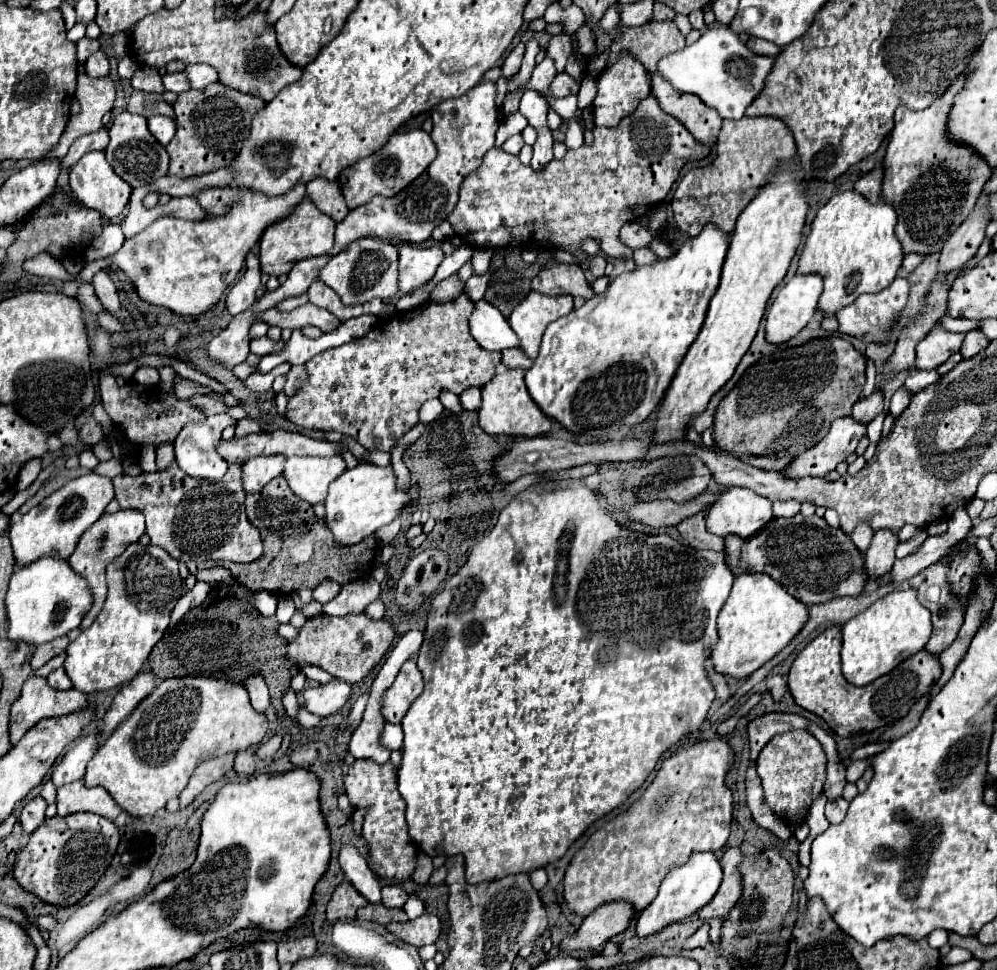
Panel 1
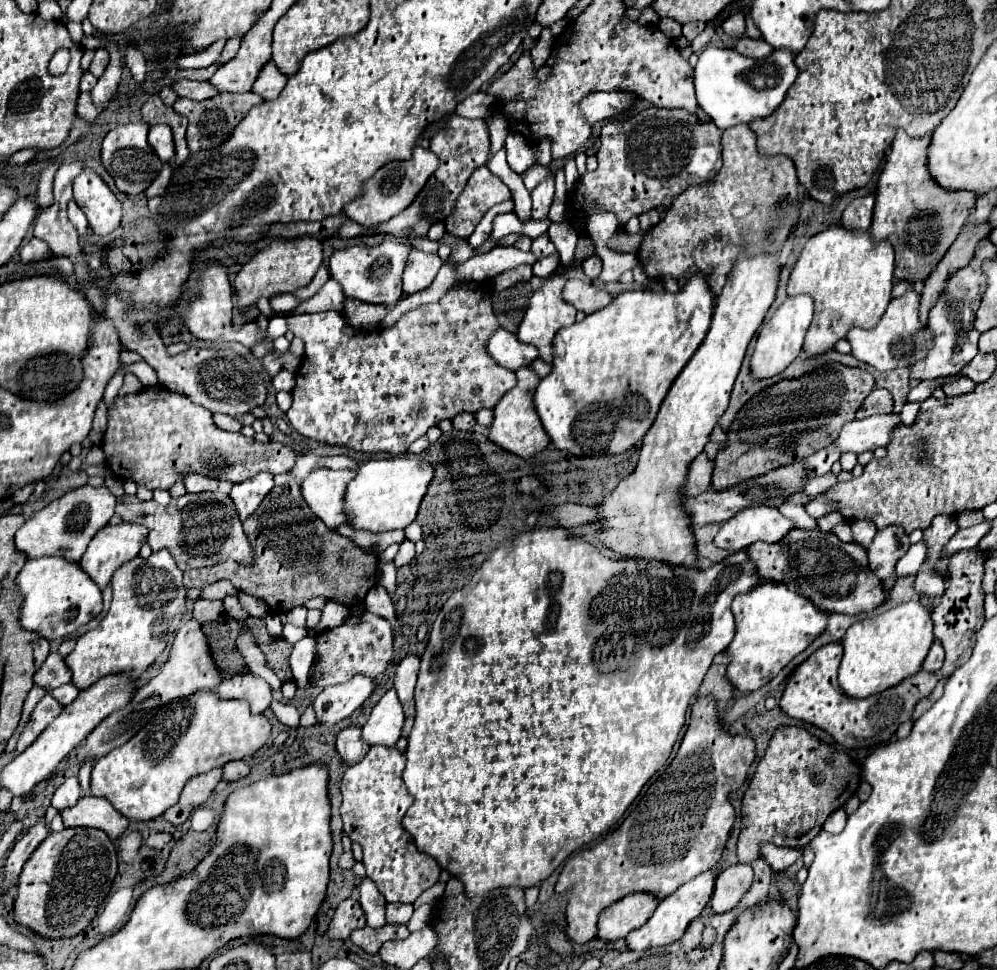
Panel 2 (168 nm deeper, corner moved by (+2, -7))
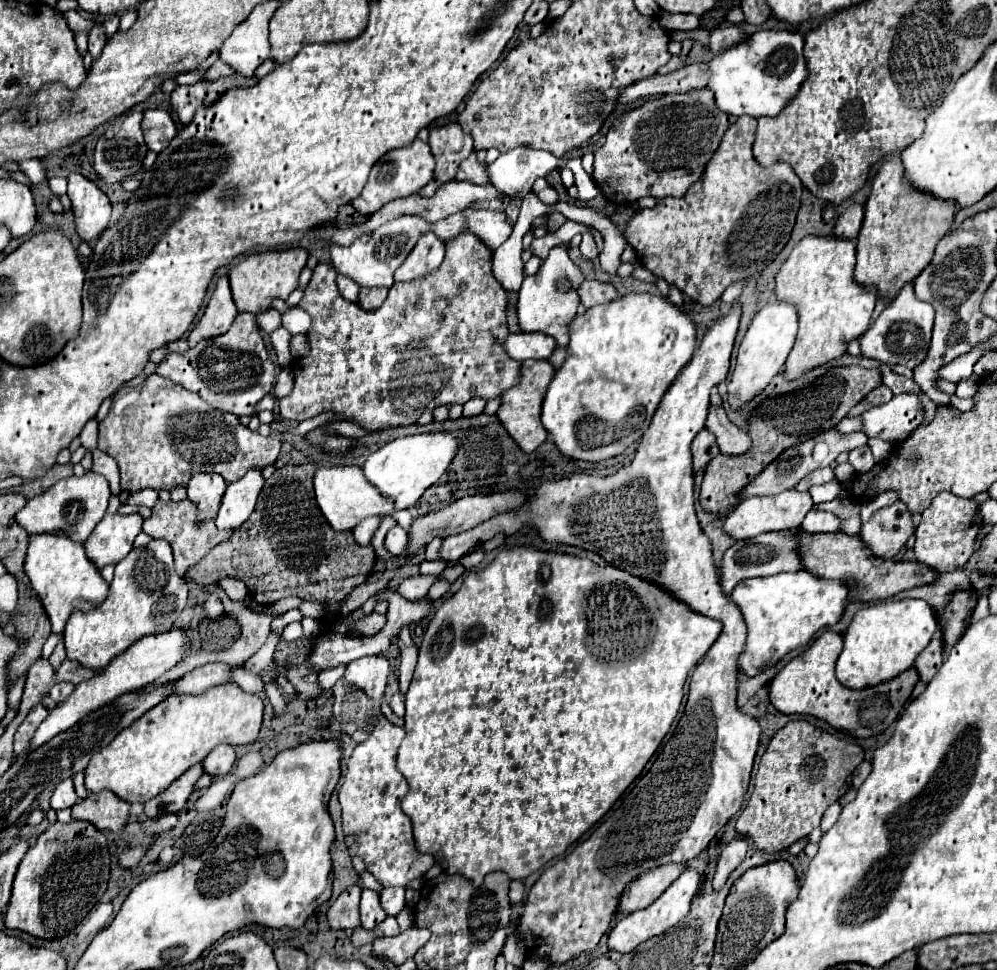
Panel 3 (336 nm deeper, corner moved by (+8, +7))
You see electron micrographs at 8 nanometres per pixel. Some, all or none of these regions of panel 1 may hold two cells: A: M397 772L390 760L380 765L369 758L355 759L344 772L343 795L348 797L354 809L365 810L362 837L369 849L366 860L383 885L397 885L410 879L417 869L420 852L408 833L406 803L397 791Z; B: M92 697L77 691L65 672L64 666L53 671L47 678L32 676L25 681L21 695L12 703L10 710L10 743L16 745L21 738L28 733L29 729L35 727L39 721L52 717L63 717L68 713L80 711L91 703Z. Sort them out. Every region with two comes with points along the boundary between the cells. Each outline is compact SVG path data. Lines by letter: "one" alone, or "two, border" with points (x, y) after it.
A: one
B: two, border (47, 678), (47, 682), (55, 689), (66, 690), (72, 688)

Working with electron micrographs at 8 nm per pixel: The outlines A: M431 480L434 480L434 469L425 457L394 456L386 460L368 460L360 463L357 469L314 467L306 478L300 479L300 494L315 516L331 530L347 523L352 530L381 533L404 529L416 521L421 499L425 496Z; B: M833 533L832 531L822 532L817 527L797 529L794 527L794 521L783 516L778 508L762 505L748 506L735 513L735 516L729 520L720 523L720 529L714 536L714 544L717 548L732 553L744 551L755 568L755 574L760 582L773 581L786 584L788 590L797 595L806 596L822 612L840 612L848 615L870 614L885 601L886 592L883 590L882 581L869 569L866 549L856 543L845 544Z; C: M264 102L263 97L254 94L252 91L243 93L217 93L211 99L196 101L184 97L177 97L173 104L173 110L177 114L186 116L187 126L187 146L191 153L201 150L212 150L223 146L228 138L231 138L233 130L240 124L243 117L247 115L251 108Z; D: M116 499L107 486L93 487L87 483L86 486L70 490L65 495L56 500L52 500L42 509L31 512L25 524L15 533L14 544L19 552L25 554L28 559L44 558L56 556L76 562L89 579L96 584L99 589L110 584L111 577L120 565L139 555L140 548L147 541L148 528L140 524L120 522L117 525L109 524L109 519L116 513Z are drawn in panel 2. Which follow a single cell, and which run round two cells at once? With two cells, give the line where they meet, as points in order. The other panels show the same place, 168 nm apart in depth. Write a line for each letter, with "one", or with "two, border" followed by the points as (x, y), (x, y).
A: two, border (356, 469), (354, 475), (346, 484), (342, 498), (346, 522)
B: two, border (793, 526), (777, 541), (756, 541), (748, 545), (744, 550)
C: one
D: two, border (107, 522), (90, 540), (78, 562)

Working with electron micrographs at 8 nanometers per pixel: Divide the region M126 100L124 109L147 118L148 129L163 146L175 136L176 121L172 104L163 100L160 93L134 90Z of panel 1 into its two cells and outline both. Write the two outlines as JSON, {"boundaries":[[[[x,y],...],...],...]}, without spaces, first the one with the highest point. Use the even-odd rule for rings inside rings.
{"boundaries":[[[[134,90],[131,97],[126,100],[124,109],[130,113],[141,115],[145,118],[152,115],[164,115],[175,119],[175,113],[172,104],[163,100],[160,93]]],[[[152,115],[147,118],[148,129],[163,146],[169,145],[171,139],[175,136],[176,121],[164,115]]]]}

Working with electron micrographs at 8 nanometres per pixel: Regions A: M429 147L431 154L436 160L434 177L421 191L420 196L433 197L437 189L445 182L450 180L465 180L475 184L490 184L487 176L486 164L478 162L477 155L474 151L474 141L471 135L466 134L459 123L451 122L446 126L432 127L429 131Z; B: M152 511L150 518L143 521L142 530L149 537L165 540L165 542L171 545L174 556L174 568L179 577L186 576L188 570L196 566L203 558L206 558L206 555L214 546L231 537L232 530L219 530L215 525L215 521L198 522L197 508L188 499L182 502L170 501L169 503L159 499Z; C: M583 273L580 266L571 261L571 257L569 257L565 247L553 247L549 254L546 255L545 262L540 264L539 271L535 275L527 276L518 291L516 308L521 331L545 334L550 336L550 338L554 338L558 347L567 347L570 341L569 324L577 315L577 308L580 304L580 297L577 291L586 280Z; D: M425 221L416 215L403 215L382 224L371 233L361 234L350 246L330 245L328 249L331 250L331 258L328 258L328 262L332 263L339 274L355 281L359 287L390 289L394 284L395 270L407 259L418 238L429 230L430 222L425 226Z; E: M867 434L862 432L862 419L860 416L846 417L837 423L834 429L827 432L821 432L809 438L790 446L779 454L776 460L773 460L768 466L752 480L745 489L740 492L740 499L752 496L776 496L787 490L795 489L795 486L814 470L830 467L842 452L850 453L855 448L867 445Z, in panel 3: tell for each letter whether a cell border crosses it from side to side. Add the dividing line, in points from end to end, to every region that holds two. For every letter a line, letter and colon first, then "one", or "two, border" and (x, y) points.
A: two, border (474, 152), (471, 152), (457, 166), (455, 178)
B: one
C: one
D: one
E: two, border (834, 429), (836, 428), (841, 432), (861, 431)

